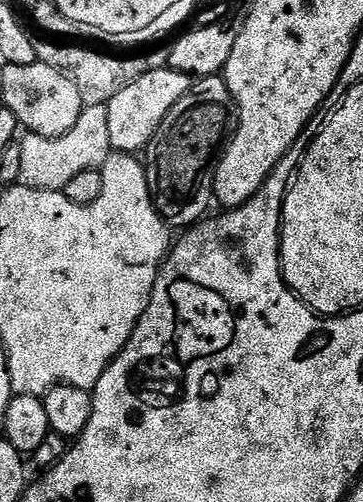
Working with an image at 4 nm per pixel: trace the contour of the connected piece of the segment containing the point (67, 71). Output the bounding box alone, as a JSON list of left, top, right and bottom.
[37,40,170,106]

